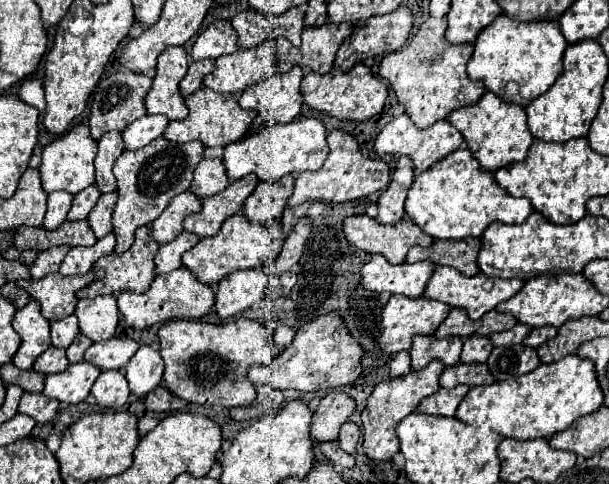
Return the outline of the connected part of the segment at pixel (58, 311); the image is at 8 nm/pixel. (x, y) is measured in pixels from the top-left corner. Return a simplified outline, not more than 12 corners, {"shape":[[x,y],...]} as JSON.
{"shape":[[90,274],[18,280],[46,320],[74,314]]}

